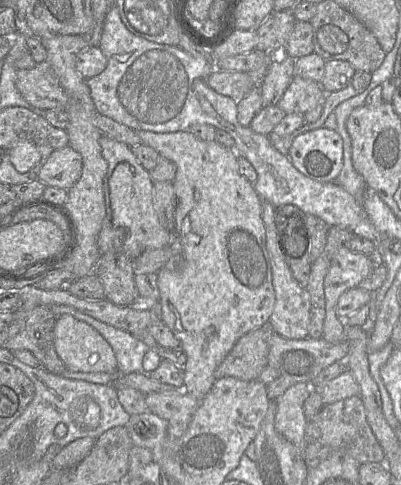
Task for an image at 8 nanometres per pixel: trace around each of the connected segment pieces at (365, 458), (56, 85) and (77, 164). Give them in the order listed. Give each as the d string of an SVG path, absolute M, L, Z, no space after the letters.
M360 395L324 405L307 422L304 449L304 461L307 468L315 468L320 462L329 457L333 451L339 451L352 457L359 465L368 462L385 462L384 451L368 424L365 407Z
M47 61L37 63L30 69L18 70L16 88L26 101L37 109L66 111L68 97Z
M67 145L50 154L37 179L45 187L57 187L68 191L79 180L81 172L81 155Z

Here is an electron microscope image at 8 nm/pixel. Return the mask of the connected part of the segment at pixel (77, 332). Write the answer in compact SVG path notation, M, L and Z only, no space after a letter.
M63 314L55 321L54 346L65 367L74 372L117 372L117 360L110 344L89 324L72 315Z

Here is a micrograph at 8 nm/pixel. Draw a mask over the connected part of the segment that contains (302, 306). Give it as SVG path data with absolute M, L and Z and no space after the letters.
M262 202L262 219L266 230L266 247L272 268L272 282L275 292L275 305L269 323L275 333L288 339L305 339L309 337L310 324L310 295L294 279L291 270L284 258L279 244L279 236L275 225L276 209L268 202Z

